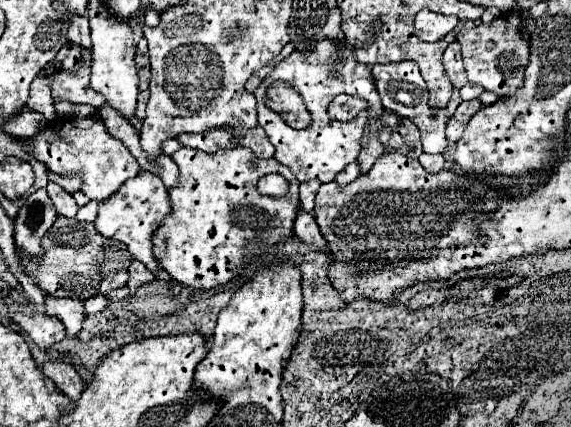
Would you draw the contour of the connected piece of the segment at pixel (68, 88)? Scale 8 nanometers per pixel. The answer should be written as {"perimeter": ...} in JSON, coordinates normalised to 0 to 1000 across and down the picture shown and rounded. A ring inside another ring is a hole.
{"perimeter":[[[137,162],[130,171],[102,166],[91,194],[91,227],[102,237],[154,241],[172,255],[182,246],[179,222],[172,222],[158,204],[158,162]]]}

